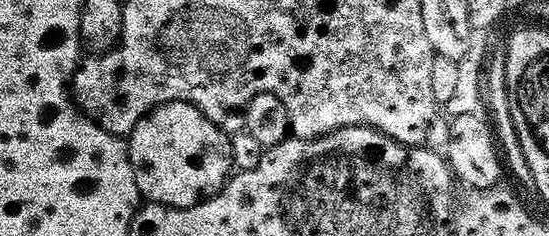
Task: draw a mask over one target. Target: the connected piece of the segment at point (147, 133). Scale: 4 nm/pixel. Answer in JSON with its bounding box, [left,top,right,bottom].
[126,101,234,207]

